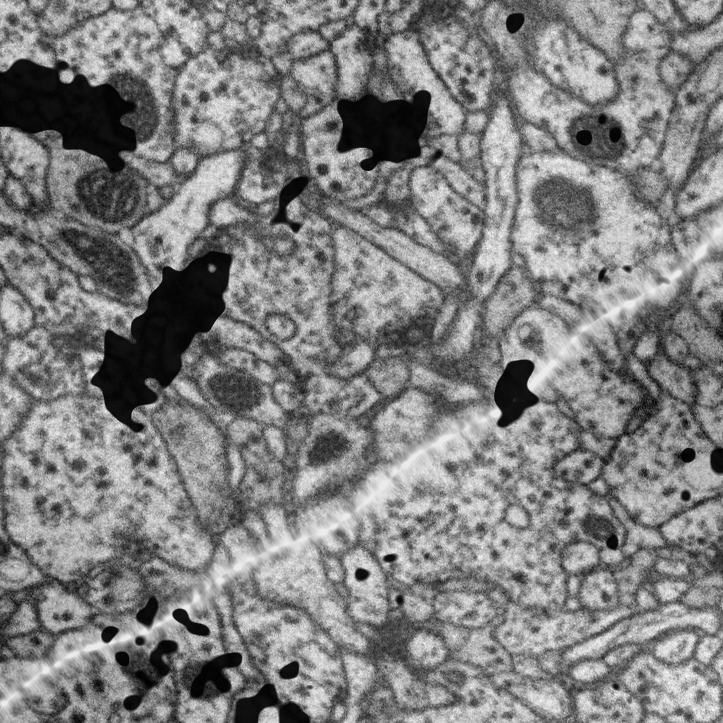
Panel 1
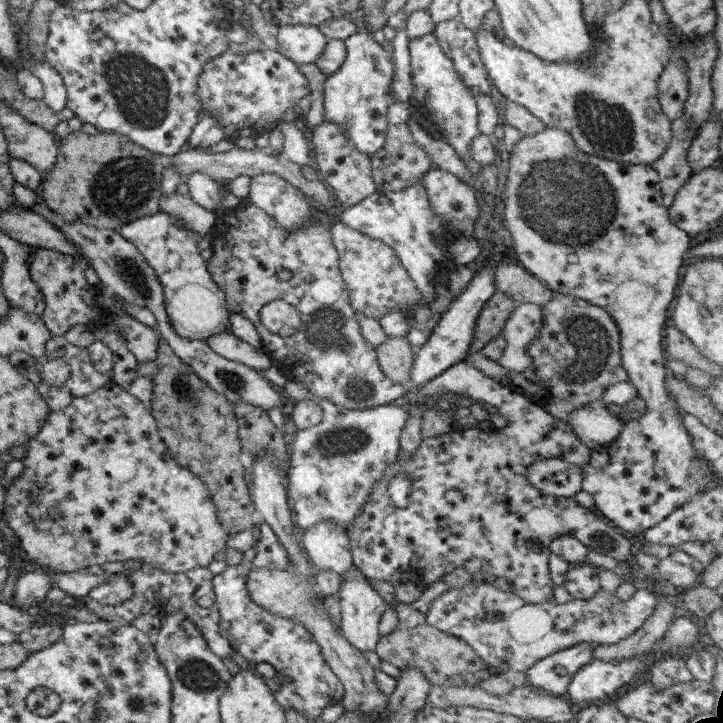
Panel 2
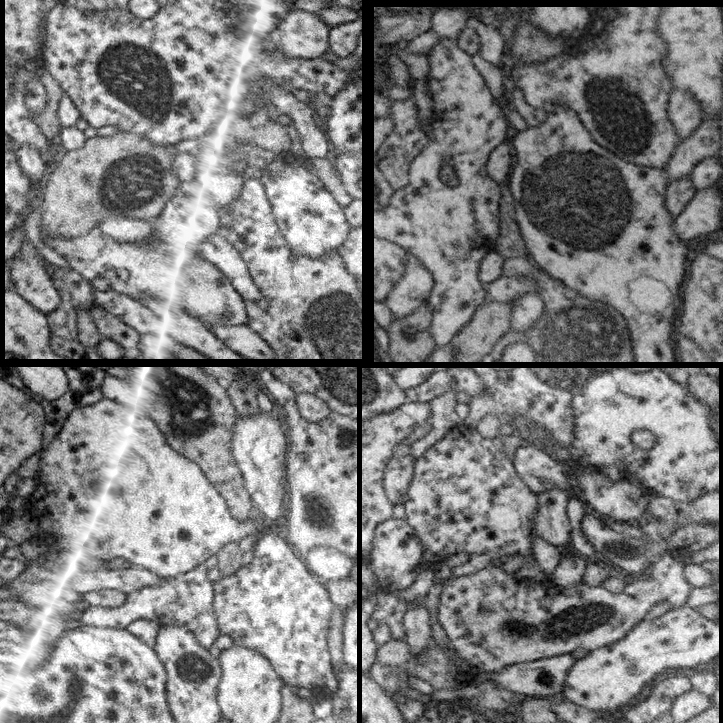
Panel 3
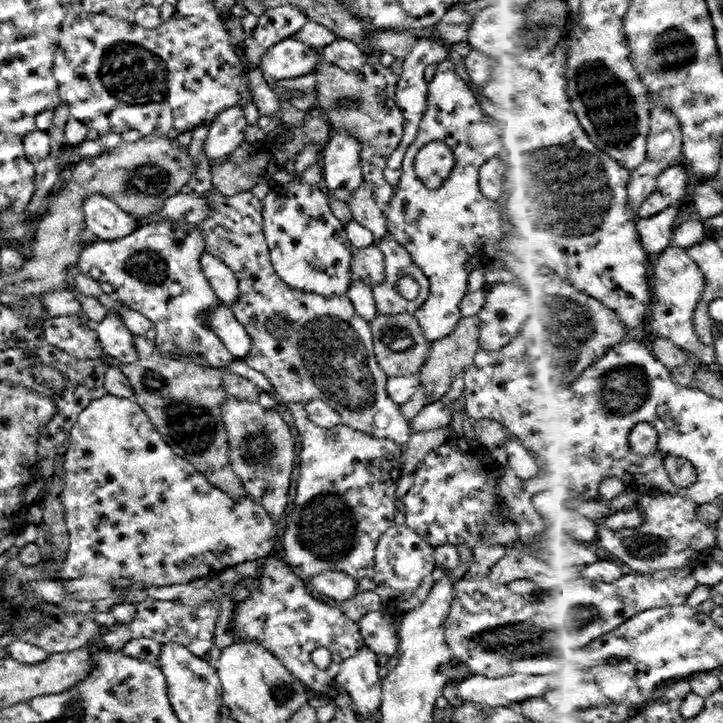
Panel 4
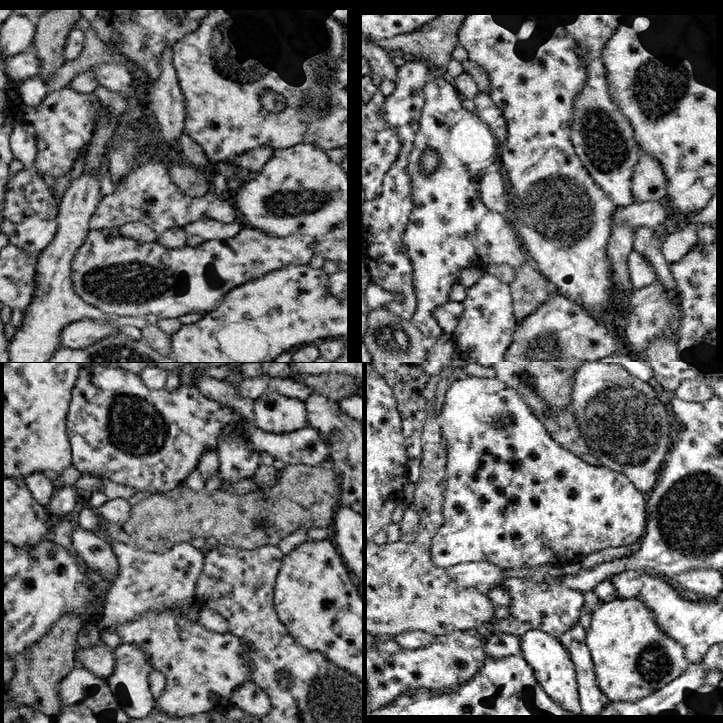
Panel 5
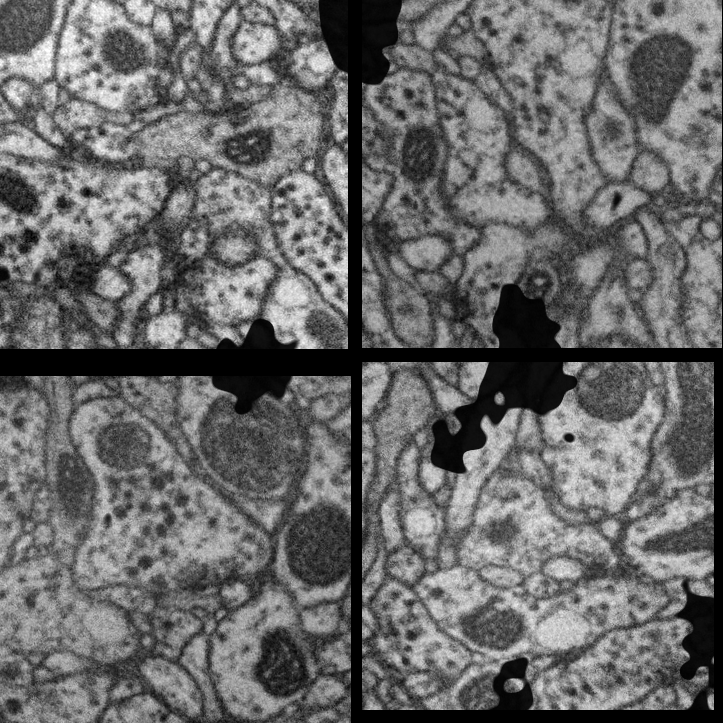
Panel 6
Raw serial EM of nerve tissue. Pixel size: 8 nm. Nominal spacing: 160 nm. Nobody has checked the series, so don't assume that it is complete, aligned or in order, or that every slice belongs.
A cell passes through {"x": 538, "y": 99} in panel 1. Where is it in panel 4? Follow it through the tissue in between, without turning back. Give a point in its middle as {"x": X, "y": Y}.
{"x": 610, "y": 101}

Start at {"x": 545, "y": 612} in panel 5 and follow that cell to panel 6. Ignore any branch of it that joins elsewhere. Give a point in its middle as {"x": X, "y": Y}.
{"x": 171, "y": 630}

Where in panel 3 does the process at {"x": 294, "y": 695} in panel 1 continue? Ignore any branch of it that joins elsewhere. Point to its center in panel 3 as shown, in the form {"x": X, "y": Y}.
{"x": 274, "y": 606}

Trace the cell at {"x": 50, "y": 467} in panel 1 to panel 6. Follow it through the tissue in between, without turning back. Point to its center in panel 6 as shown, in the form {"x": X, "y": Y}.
{"x": 153, "y": 525}

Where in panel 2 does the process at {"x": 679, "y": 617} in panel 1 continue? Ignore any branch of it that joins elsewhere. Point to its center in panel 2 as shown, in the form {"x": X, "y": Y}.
{"x": 552, "y": 674}

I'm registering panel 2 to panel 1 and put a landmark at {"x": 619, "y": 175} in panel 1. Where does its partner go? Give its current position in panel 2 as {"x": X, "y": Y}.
{"x": 626, "y": 170}

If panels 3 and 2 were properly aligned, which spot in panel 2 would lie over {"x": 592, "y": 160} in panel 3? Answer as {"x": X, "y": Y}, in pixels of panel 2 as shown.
{"x": 578, "y": 160}

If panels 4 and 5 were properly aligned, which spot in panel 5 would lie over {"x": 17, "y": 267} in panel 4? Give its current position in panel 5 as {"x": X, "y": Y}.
{"x": 20, "y": 620}

